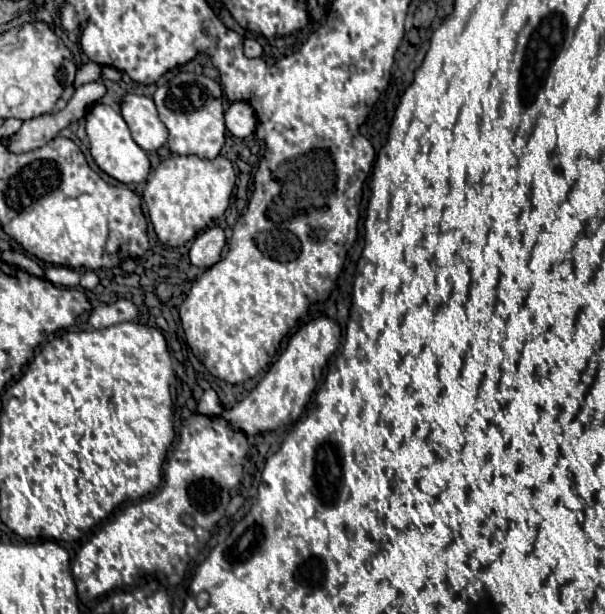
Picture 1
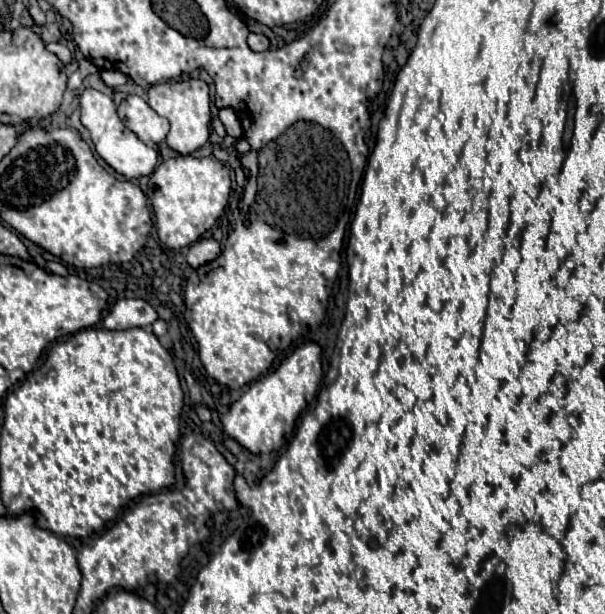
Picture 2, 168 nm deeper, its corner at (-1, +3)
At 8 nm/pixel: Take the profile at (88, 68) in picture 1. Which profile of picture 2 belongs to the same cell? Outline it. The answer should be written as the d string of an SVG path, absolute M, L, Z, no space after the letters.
M59 42L46 43L47 50L53 52L62 62L70 63L74 54L69 49Z

